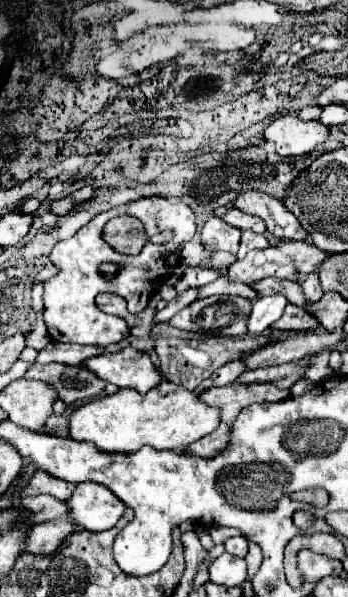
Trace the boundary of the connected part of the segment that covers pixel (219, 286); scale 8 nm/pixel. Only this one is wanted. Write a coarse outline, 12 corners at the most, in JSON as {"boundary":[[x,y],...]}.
{"boundary":[[225,276],[199,286],[199,298],[211,294],[237,294],[249,300],[261,298],[251,286],[227,282]]}

